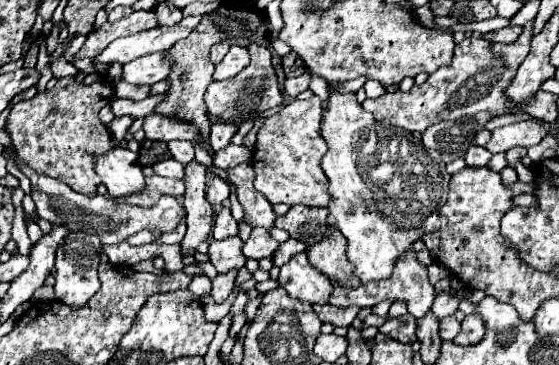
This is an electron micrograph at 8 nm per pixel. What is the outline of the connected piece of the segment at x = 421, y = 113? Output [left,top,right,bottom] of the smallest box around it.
[363,20,533,132]

